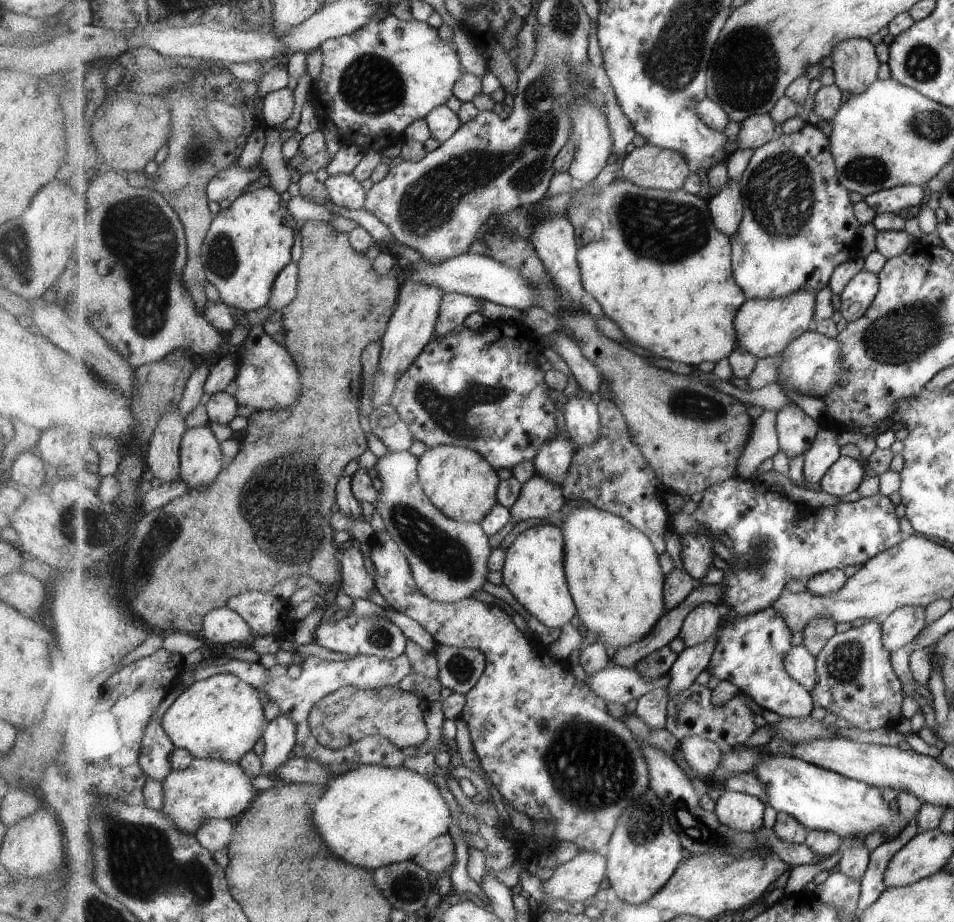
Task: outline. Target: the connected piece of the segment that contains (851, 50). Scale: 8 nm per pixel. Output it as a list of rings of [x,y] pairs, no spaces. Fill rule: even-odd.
[[[847,39],[831,54],[836,83],[851,96],[864,93],[877,80],[879,57],[868,39]]]

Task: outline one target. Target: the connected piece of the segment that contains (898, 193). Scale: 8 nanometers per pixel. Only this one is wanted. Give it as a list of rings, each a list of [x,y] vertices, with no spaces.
[[[897,185],[864,197],[876,213],[897,212],[903,208],[919,206],[927,197],[925,189],[917,185]]]

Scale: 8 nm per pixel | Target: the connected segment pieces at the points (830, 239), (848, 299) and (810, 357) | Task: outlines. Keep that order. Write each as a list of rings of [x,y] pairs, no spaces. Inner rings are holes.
[[[809,123],[805,124],[800,131],[797,131],[792,135],[782,134],[754,151],[750,161],[748,162],[748,166],[739,180],[745,208],[743,222],[740,224],[738,234],[731,237],[732,268],[734,269],[735,281],[746,293],[747,299],[779,299],[780,297],[789,297],[790,295],[800,291],[812,291],[817,295],[817,292],[823,291],[828,285],[830,285],[835,270],[841,264],[855,258],[859,248],[857,236],[859,236],[861,223],[856,215],[854,203],[851,202],[851,198],[849,198],[851,191],[842,185],[839,178],[839,169],[836,165],[831,145],[830,138],[827,137],[827,134],[823,134],[817,125]]]
[[[866,269],[861,270],[841,294],[842,317],[848,323],[862,318],[878,295],[879,276]]]
[[[812,328],[793,340],[782,353],[784,362],[780,367],[778,383],[783,387],[793,387],[808,398],[827,397],[850,373],[842,366],[841,348],[842,342],[837,338],[828,338]]]

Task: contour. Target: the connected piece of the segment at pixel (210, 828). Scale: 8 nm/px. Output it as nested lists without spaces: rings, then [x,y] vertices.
[[[207,819],[200,825],[196,836],[213,854],[229,850],[237,822],[231,819]]]

